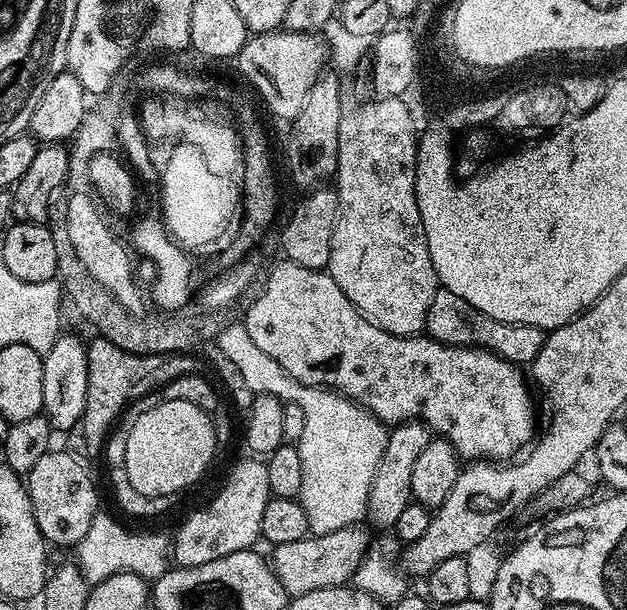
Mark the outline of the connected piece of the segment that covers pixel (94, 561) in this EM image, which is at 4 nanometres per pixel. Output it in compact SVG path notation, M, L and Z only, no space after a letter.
M99 510L87 528L87 534L75 550L75 560L90 585L97 585L113 575L137 574L140 578L154 582L166 573L171 564L171 542L155 532L133 532L117 522L105 510Z

